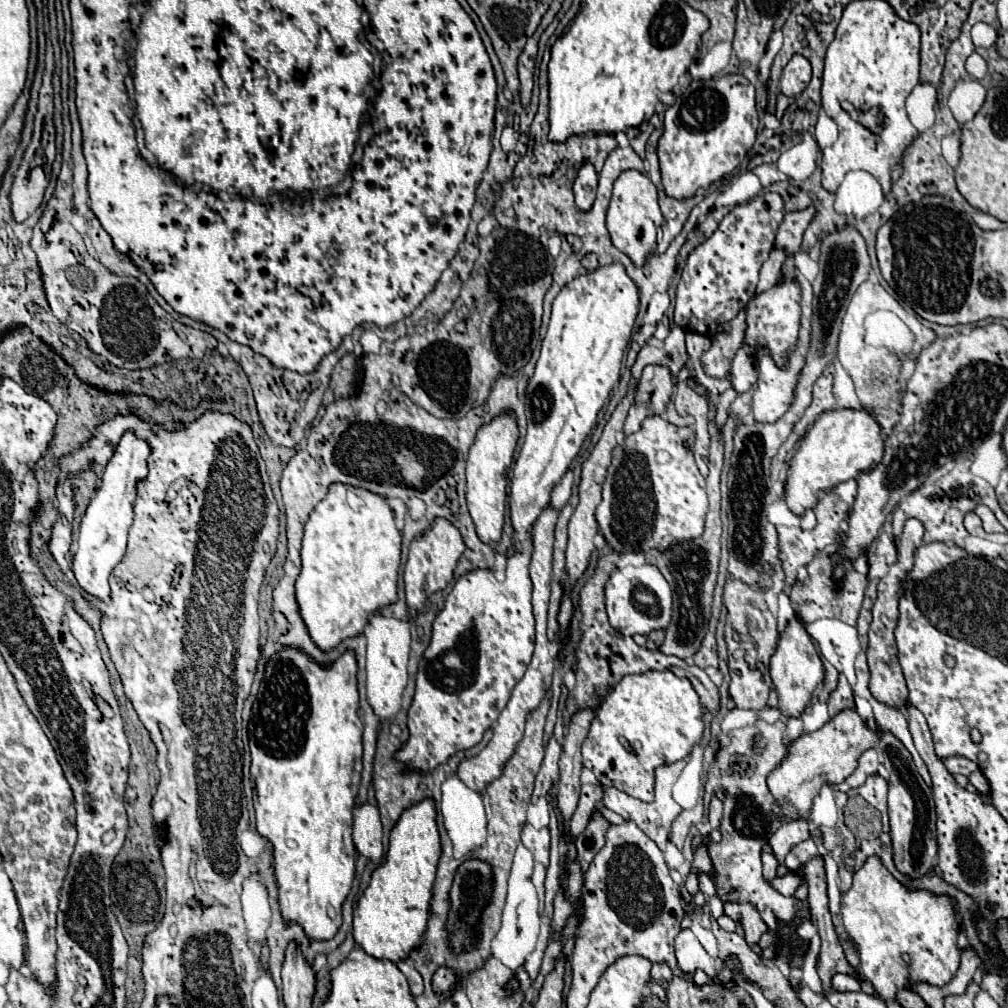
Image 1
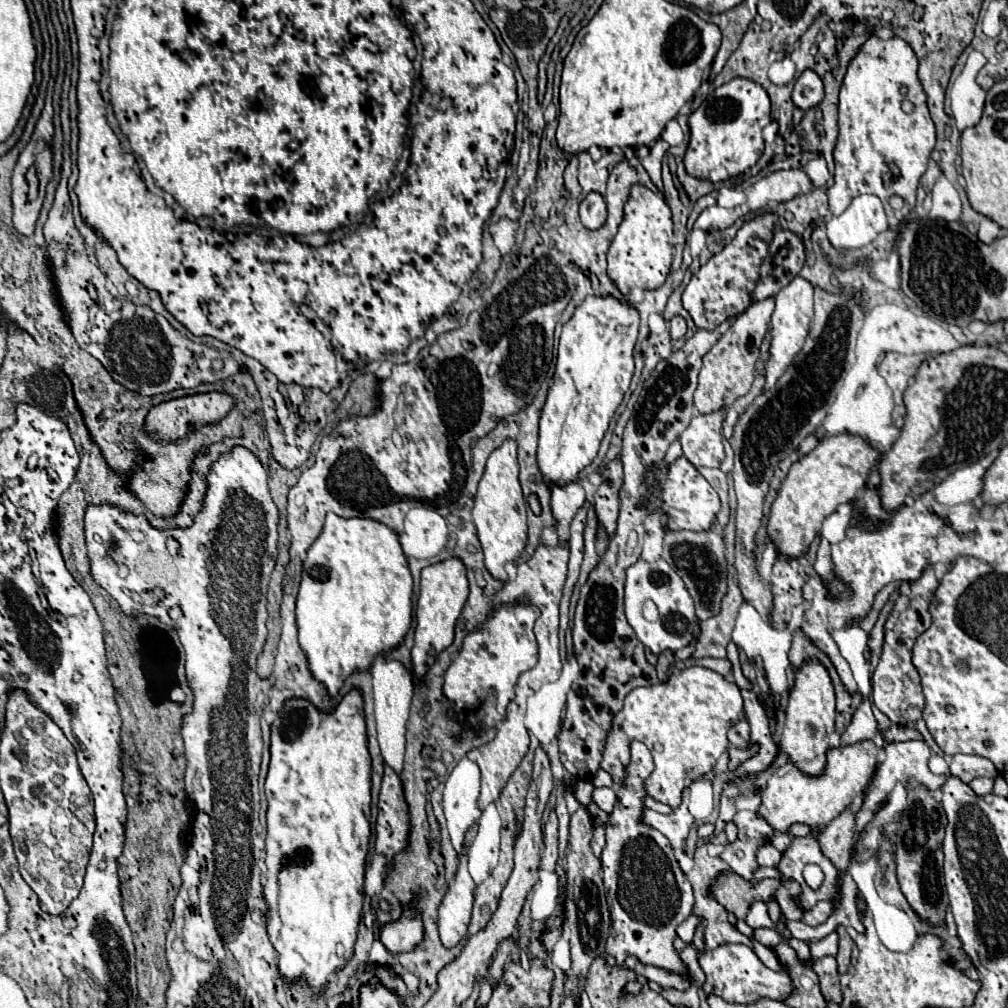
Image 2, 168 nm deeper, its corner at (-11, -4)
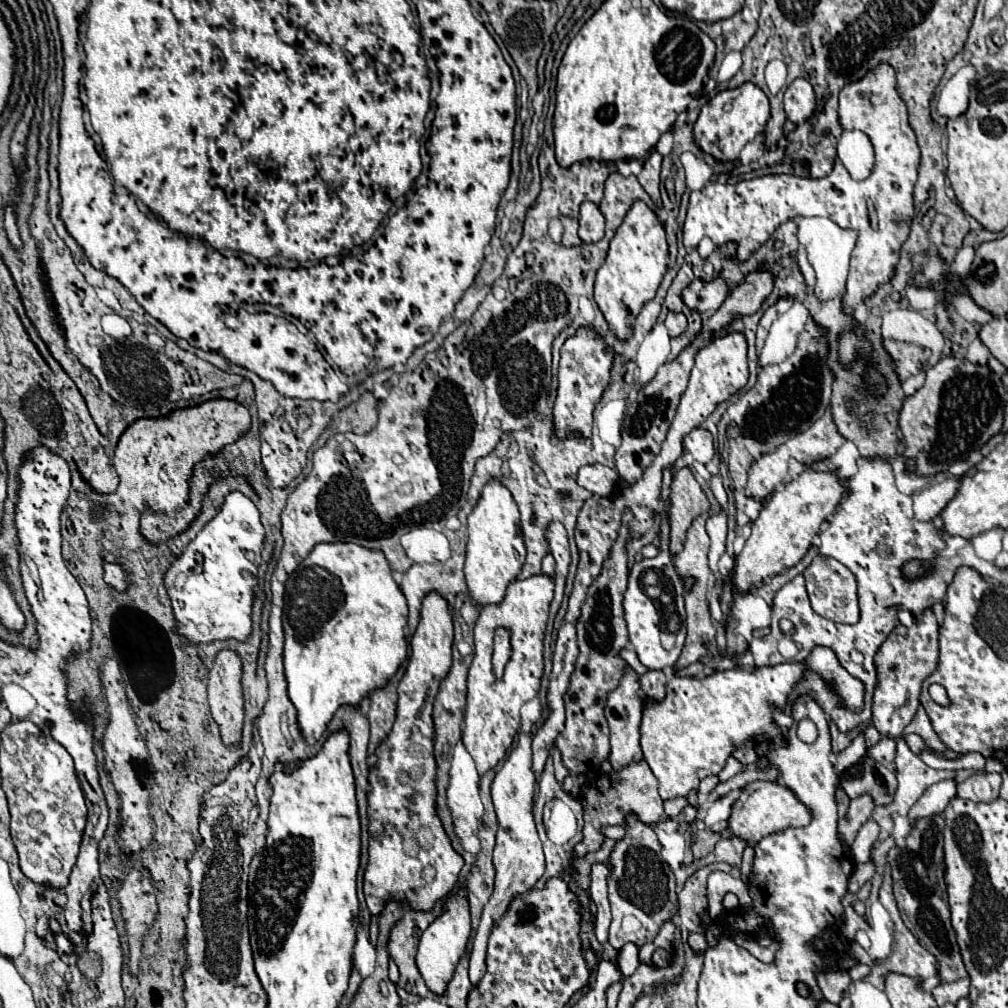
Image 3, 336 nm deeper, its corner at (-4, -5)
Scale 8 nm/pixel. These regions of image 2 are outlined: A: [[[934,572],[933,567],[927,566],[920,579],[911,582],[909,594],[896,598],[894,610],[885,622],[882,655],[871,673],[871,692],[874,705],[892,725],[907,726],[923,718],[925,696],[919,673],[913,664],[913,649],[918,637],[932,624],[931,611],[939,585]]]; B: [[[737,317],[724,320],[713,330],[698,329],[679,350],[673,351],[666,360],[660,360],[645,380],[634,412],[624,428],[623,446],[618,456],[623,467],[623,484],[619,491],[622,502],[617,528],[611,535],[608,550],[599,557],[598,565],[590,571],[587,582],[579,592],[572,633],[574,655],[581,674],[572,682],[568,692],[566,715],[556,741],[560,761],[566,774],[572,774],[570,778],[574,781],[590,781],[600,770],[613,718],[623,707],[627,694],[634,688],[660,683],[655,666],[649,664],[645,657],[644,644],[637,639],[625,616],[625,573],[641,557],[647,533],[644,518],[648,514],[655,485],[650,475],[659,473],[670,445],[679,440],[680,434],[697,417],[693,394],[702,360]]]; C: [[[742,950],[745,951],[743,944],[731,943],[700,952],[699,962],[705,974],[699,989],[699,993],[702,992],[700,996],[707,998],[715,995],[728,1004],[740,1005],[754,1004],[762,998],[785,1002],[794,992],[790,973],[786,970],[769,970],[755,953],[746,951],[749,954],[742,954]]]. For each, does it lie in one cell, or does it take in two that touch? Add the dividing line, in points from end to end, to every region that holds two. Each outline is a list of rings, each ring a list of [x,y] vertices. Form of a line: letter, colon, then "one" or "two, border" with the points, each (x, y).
A: one
B: one
C: one

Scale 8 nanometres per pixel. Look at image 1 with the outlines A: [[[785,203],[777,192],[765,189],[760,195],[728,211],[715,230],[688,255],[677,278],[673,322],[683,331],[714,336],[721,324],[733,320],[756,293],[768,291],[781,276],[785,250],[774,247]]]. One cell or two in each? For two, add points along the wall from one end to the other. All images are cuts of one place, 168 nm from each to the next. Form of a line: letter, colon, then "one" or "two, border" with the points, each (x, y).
A: two, border (774, 247), (761, 265), (755, 288), (756, 292)

